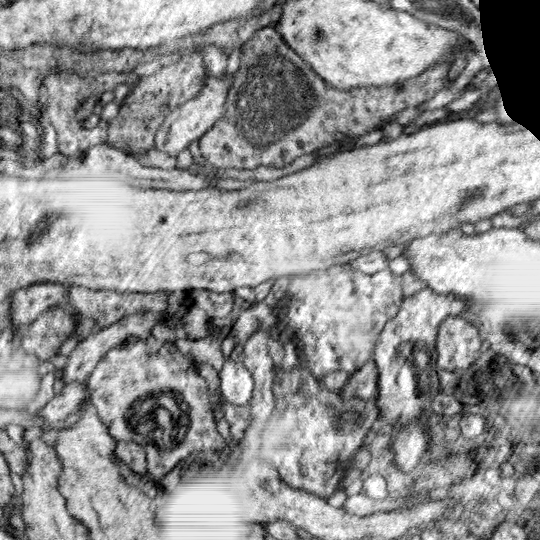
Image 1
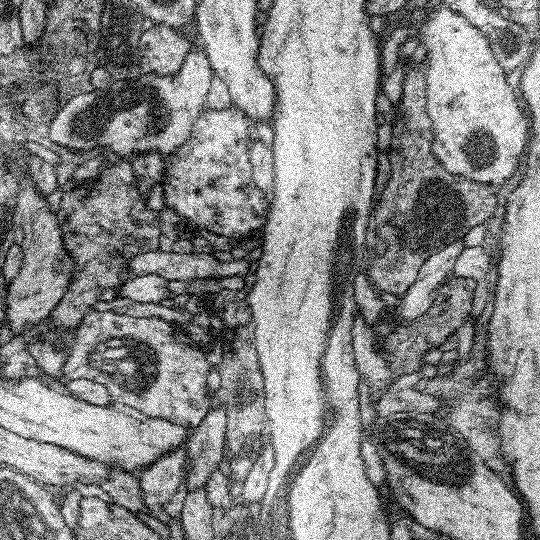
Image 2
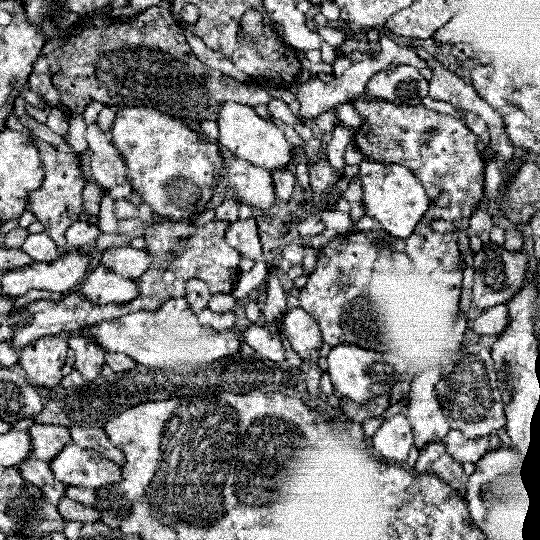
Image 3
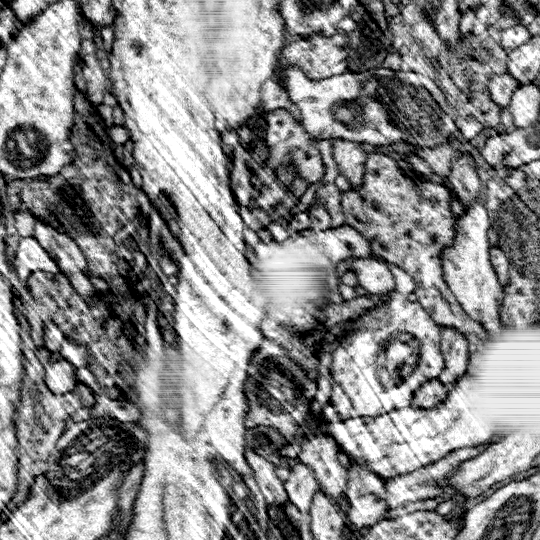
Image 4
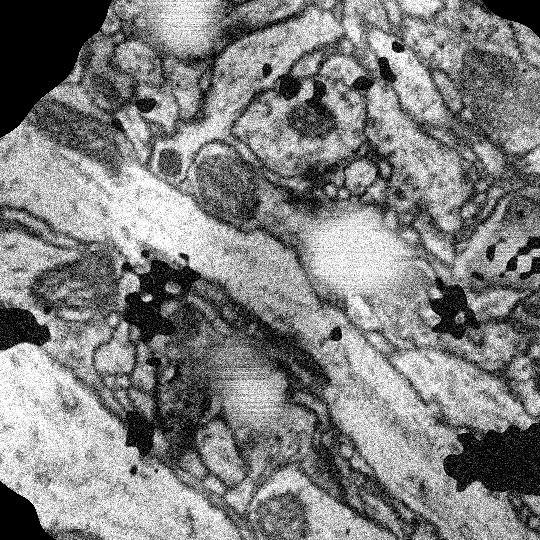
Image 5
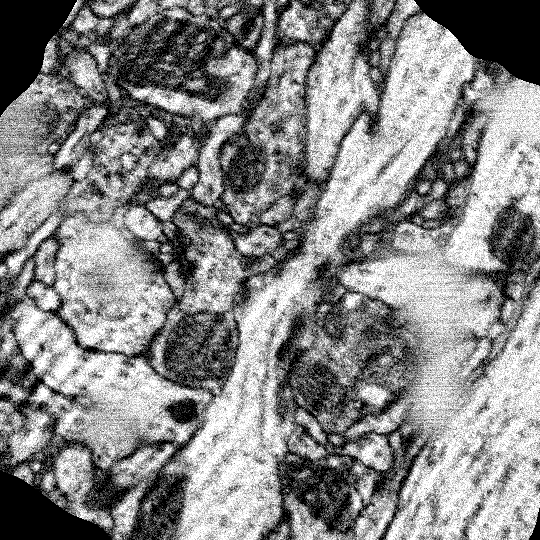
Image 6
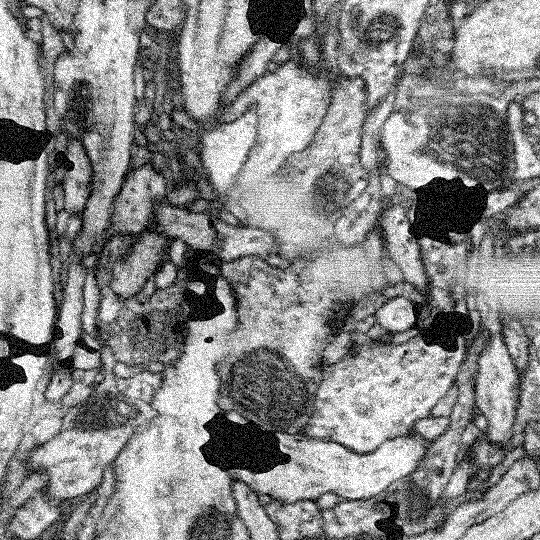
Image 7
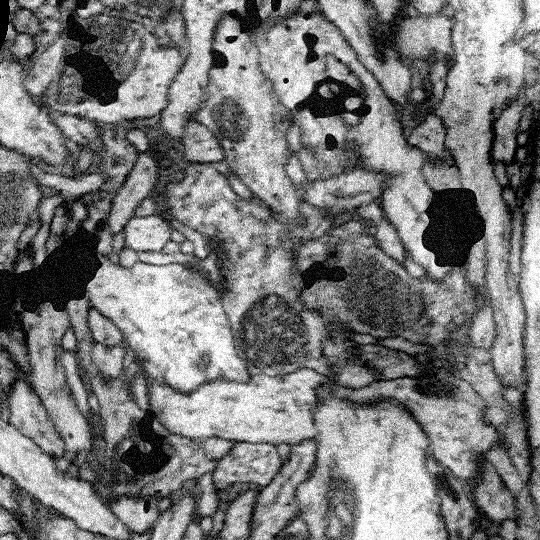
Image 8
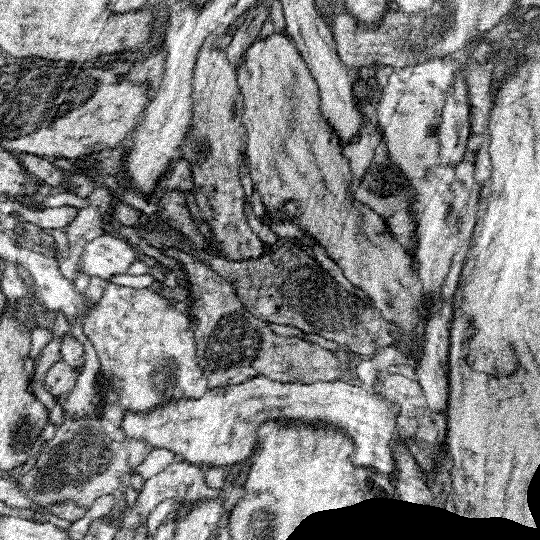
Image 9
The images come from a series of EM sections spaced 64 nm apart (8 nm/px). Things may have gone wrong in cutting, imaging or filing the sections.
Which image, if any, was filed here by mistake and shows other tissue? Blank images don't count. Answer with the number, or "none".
3

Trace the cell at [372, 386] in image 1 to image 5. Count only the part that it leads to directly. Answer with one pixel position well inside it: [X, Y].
[438, 245]

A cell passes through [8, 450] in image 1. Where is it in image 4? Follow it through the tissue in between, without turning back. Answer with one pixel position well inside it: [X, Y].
[401, 489]

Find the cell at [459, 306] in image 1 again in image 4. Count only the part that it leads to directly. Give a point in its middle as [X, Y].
[375, 107]

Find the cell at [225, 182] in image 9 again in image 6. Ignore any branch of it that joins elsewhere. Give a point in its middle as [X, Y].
[260, 169]

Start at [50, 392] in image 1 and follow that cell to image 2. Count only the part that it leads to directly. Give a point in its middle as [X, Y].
[174, 510]

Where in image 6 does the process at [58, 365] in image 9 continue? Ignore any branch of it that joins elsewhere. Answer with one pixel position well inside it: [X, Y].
[45, 298]

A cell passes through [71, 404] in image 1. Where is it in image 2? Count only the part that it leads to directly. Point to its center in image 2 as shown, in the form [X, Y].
[158, 484]

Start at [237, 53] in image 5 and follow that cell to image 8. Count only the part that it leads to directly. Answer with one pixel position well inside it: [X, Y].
[273, 410]

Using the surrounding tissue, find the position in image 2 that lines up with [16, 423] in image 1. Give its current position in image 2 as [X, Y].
[166, 501]

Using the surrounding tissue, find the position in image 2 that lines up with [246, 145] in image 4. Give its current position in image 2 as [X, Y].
[252, 158]

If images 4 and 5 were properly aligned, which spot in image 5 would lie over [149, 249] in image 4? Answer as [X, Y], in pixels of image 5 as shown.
[279, 370]

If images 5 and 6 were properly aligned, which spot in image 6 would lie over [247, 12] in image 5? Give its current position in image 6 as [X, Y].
[0, 367]

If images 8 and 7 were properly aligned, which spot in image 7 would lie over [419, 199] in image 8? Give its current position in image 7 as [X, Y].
[146, 241]

